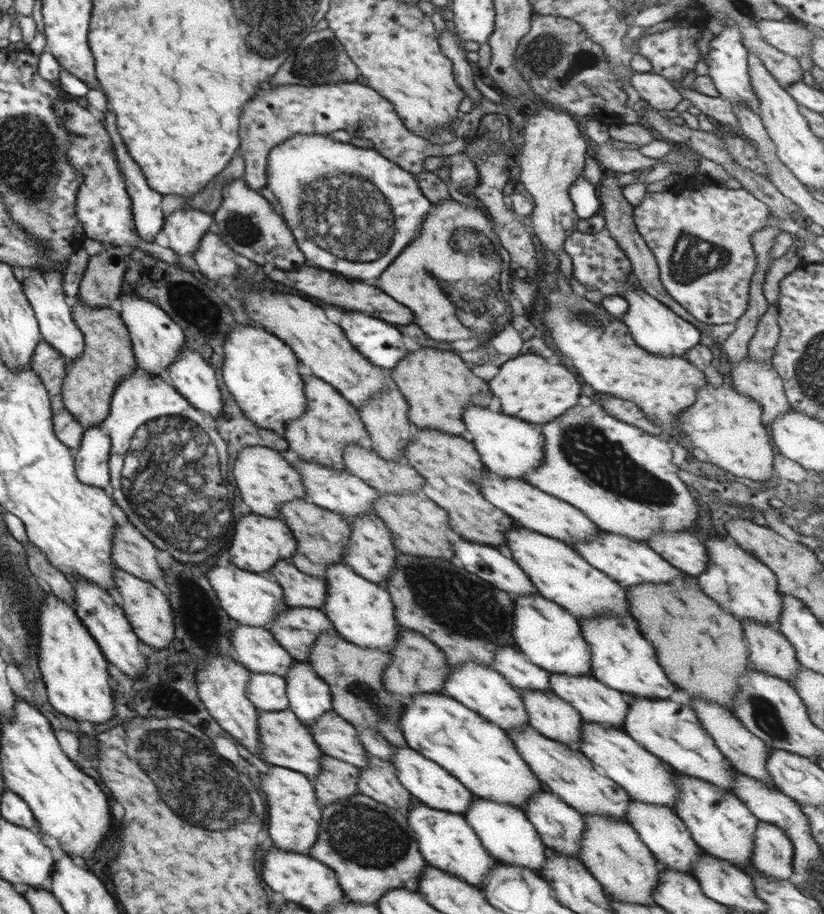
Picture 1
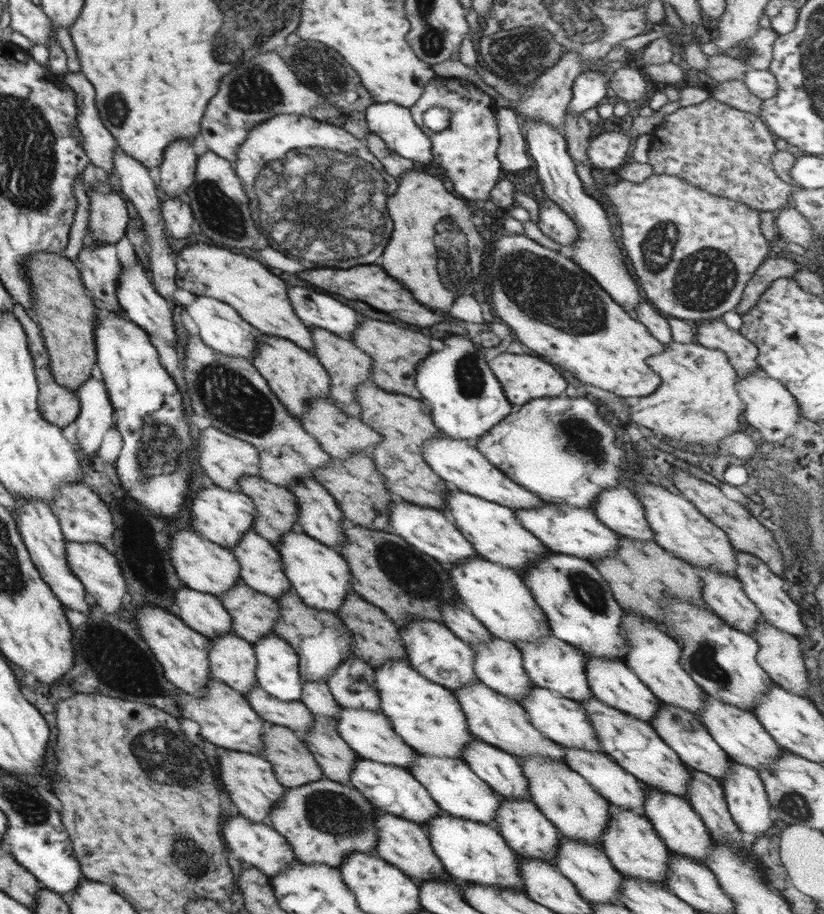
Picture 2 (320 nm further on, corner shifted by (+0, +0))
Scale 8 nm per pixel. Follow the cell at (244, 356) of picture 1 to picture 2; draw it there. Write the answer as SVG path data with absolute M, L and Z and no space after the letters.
M196 295L194 301L185 306L185 312L187 312L189 321L193 323L196 333L204 344L221 352L222 355L253 359L257 347L258 336L256 336L256 333L258 333L258 330L248 324L234 310L233 306L209 296Z

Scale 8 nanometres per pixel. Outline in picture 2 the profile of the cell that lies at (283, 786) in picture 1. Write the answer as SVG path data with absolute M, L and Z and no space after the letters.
M228 751L218 757L219 780L223 790L237 806L238 814L251 821L269 823L269 812L283 799L286 787L277 780L272 765L264 756L240 751Z

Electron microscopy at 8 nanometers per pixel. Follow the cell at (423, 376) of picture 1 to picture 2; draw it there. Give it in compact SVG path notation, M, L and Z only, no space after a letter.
M361 315L360 317L361 321L355 328L351 340L372 359L371 382L384 391L424 400L415 385L415 368L421 360L435 351L430 347L430 337L419 331L399 327L394 323Z

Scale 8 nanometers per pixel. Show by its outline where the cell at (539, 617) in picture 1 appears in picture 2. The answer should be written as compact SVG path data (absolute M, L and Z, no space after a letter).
M476 555L447 567L450 567L449 575L461 604L482 622L492 636L518 644L547 639L551 634L547 616L516 570Z

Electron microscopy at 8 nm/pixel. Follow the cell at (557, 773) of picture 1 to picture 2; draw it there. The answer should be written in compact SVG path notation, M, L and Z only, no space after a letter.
M481 681L452 691L466 715L466 722L471 734L476 738L482 739L516 758L538 755L567 764L561 745L536 730L528 720L524 707L515 700L492 690Z

